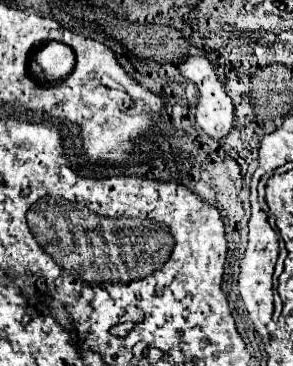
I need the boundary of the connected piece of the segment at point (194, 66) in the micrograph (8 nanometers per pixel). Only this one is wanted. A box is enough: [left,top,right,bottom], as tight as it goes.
[180,55,234,139]

